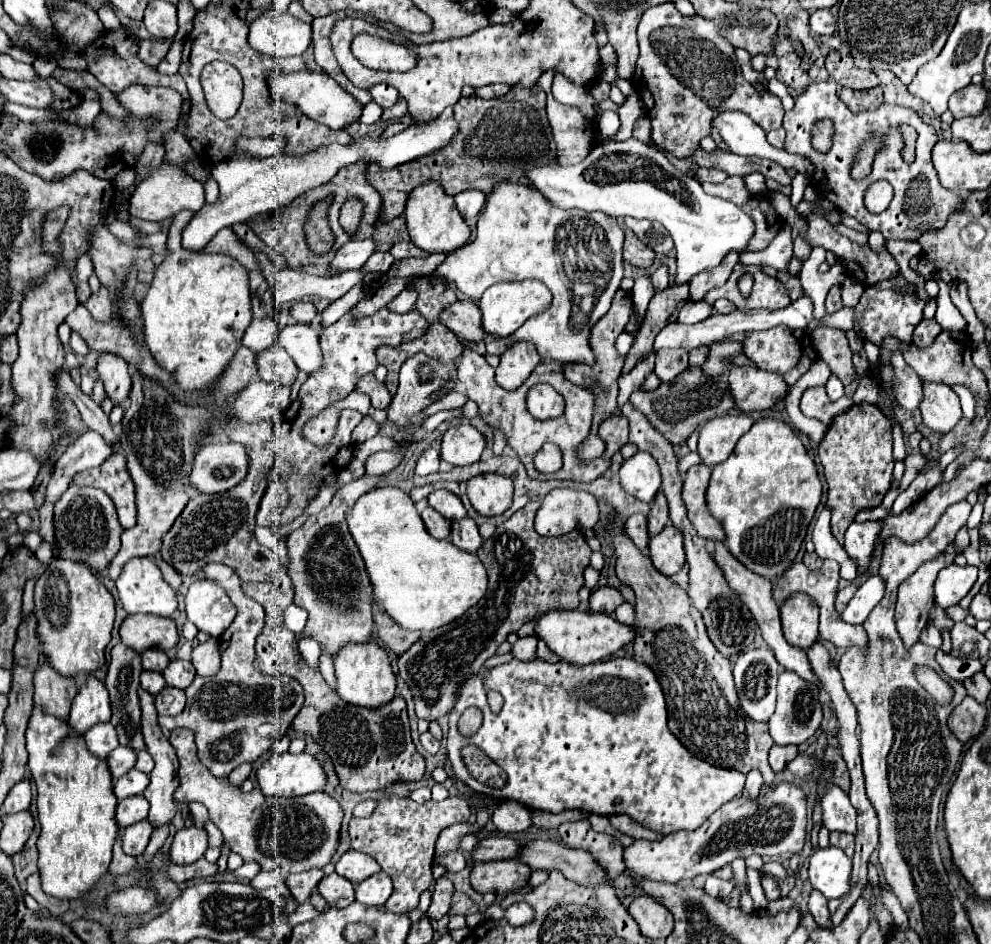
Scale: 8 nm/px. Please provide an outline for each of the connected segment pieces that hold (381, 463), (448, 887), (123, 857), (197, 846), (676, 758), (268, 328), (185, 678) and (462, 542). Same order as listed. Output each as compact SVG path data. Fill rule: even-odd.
M378 451L368 457L368 461L364 463L364 469L370 475L384 475L384 473L390 473L392 469L396 469L400 465L402 457L404 455L400 455L400 453L398 453L398 457L394 457L392 451Z
M440 877L434 885L434 893L432 893L432 903L428 909L428 917L430 919L442 919L444 915L448 915L450 905L452 905L452 895L454 895L454 885L450 879Z
M120 835L116 839L116 845L114 845L114 859L110 863L110 873L128 873L132 869L132 865L136 865L136 859L134 857L128 857L122 847L120 847Z
M184 827L174 835L170 859L176 865L190 865L198 861L208 849L208 833L198 827Z
M614 657L614 659L608 659L608 661L598 661L598 663L592 663L592 665L570 665L566 661L558 661L558 663L548 663L548 661L540 661L540 659L532 659L532 661L518 661L518 659L512 659L504 665L498 665L494 669L486 669L484 675L476 675L472 679L468 679L462 689L460 689L460 697L454 705L454 709L450 711L450 733L448 733L448 745L446 745L446 753L448 753L448 761L452 763L452 769L454 769L454 775L458 781L462 781L464 785L468 785L474 793L478 795L486 795L490 799L510 799L510 801L518 801L530 809L540 809L540 811L550 811L550 813L560 813L564 809L578 809L578 811L584 811L584 813L596 813L596 815L612 815L612 813L626 813L630 815L634 821L638 821L640 825L652 829L652 831L660 831L664 835L668 833L674 833L674 831L680 831L680 829L696 829L700 827L718 807L722 807L722 803L734 799L740 795L740 791L744 789L744 781L746 781L746 775L738 773L738 771L732 771L732 769L722 769L722 767L714 767L714 765L708 765L706 761L702 759L696 759L694 755L690 755L690 751L670 733L668 725L666 725L666 699L664 699L664 693L662 693L662 687L654 675L654 671L646 665L646 663L636 663L632 657ZM488 689L496 689L502 697L504 697L504 705L502 705L502 711L500 713L494 713L486 701L486 691ZM602 691L606 691L606 699L610 699L610 703L606 703L606 699L602 699ZM468 707L478 707L482 713L484 713L484 721L482 721L482 727L478 729L476 735L472 737L464 737L460 731L458 731L458 719L460 715L468 709ZM468 743L474 743L478 745L494 763L498 763L506 775L508 775L508 783L504 789L498 789L496 793L484 793L484 785L478 783L466 769L466 765L462 763L460 759L460 749ZM620 797L622 803L616 805L614 799Z
M275 318L254 319L246 329L241 343L253 351L260 351L273 345L277 337L278 323Z
M174 659L168 663L168 667L162 671L164 679L168 685L178 687L178 689L186 689L190 687L190 683L194 681L194 665L190 661L182 661L182 659Z
M464 517L464 519L452 523L450 539L458 549L464 549L464 551L470 551L470 553L476 553L478 547L482 545L482 537L478 533L478 525L470 517Z

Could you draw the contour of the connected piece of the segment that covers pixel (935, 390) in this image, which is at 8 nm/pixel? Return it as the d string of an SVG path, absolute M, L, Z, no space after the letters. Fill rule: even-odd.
M930 381L922 383L922 393L924 397L918 409L922 413L924 425L940 435L948 433L962 417L958 395L948 385Z

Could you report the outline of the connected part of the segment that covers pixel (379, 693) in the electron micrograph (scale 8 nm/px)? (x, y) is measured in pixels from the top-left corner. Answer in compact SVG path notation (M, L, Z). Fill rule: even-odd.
M374 641L366 643L346 643L338 649L334 659L334 673L336 673L336 693L346 701L360 707L380 707L382 703L388 703L394 699L396 689L396 677L390 667L390 659Z

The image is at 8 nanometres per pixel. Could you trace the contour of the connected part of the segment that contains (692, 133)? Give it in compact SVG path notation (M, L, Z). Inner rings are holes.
M672 3L650 7L640 19L640 57L636 61L634 85L650 93L642 97L642 101L652 121L650 137L654 145L672 153L676 159L690 157L698 149L700 139L710 135L712 119L724 111L742 111L758 121L764 131L782 127L784 109L780 99L768 91L756 91L742 77L734 45L722 37L722 29L736 25L738 19L734 15L722 19L686 17L680 15ZM674 99L678 105L670 105Z

